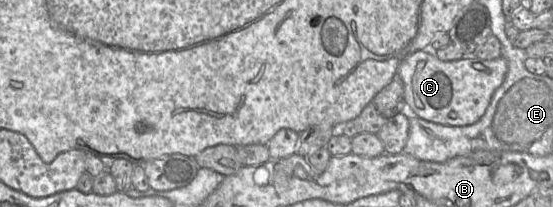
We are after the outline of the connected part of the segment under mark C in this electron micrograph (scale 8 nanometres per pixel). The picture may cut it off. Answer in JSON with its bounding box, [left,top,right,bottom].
[397,49,508,126]

